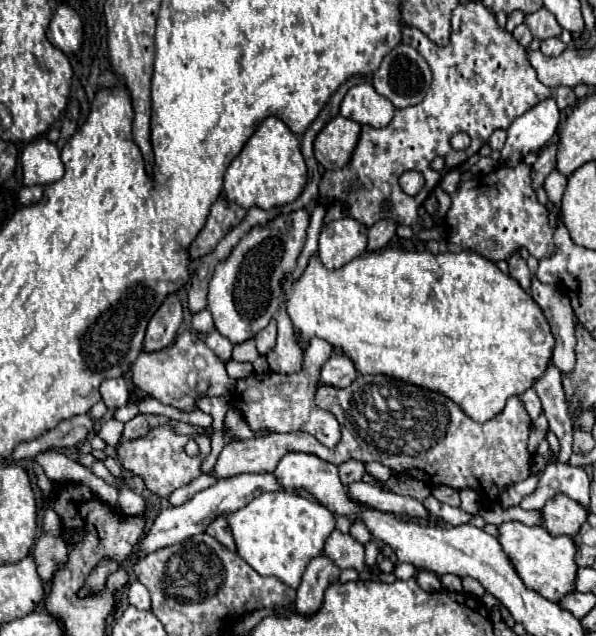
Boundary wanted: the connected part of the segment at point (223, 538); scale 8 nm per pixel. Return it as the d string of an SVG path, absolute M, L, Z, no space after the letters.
M216 518L214 522L210 522L210 526L206 528L206 534L214 536L218 542L222 542L228 550L236 550L234 546L234 540L232 540L232 534L228 530L228 524L226 524L226 518Z

